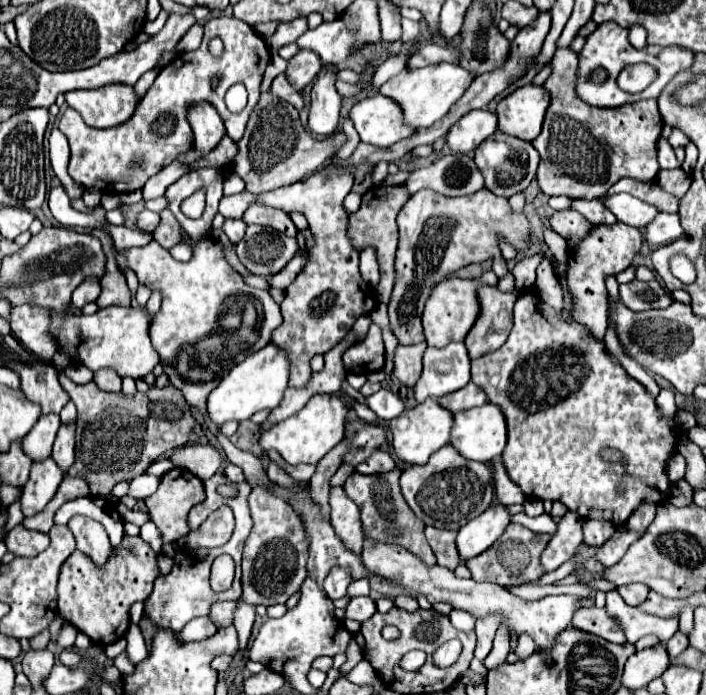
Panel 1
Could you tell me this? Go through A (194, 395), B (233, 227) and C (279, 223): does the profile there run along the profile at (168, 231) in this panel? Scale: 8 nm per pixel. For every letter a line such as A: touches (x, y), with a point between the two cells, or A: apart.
A: touches (160, 244)
B: apart
C: apart

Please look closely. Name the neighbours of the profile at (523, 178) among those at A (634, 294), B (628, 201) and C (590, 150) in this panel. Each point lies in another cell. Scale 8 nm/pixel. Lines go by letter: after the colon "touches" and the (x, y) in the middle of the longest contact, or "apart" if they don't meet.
A: apart
B: apart
C: touches (539, 157)

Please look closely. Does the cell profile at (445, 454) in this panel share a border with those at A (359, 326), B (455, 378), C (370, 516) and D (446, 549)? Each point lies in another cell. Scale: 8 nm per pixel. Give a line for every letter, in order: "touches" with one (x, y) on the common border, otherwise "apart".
A: apart
B: apart
C: touches (407, 503)
D: touches (441, 528)

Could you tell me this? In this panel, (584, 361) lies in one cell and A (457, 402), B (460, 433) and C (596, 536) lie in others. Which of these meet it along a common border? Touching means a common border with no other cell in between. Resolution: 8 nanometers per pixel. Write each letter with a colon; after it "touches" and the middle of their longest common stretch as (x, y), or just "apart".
A: touches (481, 388)
B: touches (506, 423)
C: touches (601, 521)

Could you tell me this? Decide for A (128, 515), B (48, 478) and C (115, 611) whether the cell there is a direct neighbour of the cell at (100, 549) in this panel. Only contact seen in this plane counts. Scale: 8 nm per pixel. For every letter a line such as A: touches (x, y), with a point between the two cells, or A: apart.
A: apart
B: apart
C: touches (92, 560)

